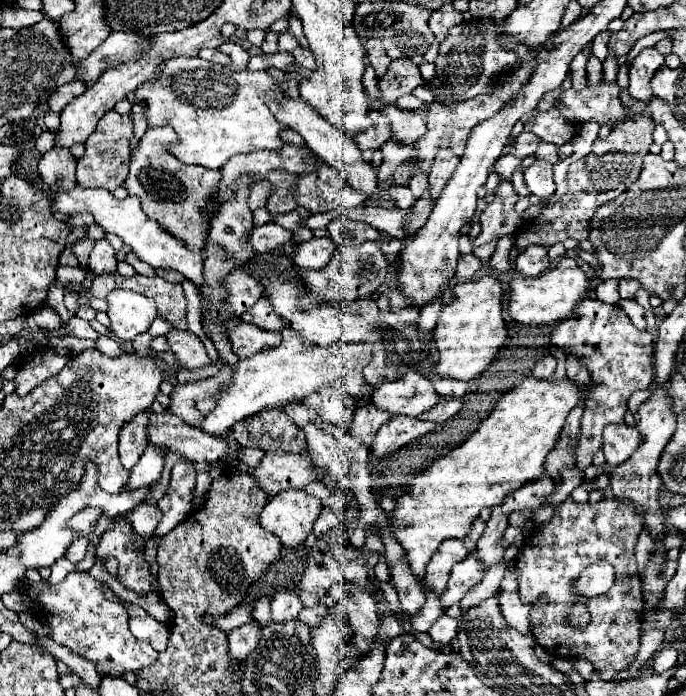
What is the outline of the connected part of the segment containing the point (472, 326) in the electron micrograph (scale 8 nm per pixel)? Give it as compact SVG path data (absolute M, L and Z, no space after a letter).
M495 277L453 281L443 289L443 309L435 327L435 349L439 353L437 375L471 381L487 369L507 339L507 327L501 317L501 297L503 291Z

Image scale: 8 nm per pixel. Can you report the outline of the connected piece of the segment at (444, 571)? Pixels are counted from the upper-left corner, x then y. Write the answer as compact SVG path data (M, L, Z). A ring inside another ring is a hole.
M475 519L471 533L465 539L447 539L445 543L441 543L439 549L433 553L431 561L427 563L425 587L431 587L435 593L441 595L441 591L445 591L445 579L449 577L451 567L463 561L473 551L477 539L483 535L483 529L485 521Z

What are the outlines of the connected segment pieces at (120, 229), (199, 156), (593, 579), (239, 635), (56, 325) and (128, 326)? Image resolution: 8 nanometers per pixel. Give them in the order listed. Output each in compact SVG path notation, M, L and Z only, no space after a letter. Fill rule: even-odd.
M31 175L29 179L31 187L39 189L43 195L47 195L47 199L51 201L51 211L59 211L65 215L77 215L77 213L91 213L95 217L95 221L105 229L105 233L113 233L119 235L123 239L125 245L129 245L141 261L149 263L151 267L163 267L163 269L175 269L179 273L183 273L189 281L193 281L195 285L203 283L203 259L205 259L205 249L199 253L189 251L179 239L173 239L173 235L165 233L157 221L149 219L143 209L141 209L141 201L137 197L127 197L127 199L115 199L111 191L107 189L93 189L93 187L81 187L79 183L75 185L73 191L55 191L53 187L49 187L41 175Z
M177 57L165 61L159 77L131 91L127 99L131 105L145 105L145 121L149 127L163 127L163 125L173 127L179 141L167 145L167 151L171 155L175 155L183 163L219 169L237 153L251 153L259 149L279 151L285 145L279 139L279 131L285 129L285 125L277 123L275 115L269 111L265 103L265 95L283 95L287 91L287 83L289 79L285 79L285 83L273 81L271 75L267 75L265 71L231 73L229 67L215 65L199 57Z
M597 561L589 565L577 579L573 579L573 593L581 597L593 597L593 595L603 595L605 591L611 589L615 581L615 569L607 561Z
M249 621L247 625L241 625L229 631L229 655L239 663L243 663L245 657L259 645L261 629L263 629L261 623Z
M43 305L41 309L37 309L37 311L33 313L33 319L35 319L35 323L37 323L39 327L43 327L43 329L47 329L47 331L57 331L57 329L61 329L61 319L59 319L59 315L57 315L49 305Z
M115 289L107 299L107 317L111 321L111 331L121 341L133 341L133 337L151 327L157 317L157 309L145 295Z

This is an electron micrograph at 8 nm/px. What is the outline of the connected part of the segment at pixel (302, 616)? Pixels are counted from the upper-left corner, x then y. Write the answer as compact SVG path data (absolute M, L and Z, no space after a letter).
M317 605L313 609L303 609L299 613L299 621L303 621L309 627L315 627L325 617L325 605Z

